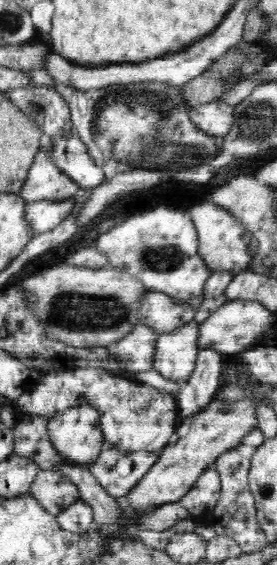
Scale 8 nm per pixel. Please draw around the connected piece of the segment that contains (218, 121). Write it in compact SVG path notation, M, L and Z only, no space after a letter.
M219 99L191 108L188 114L202 133L223 137L234 124L233 108L233 105Z

